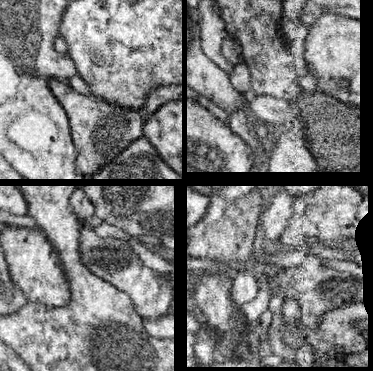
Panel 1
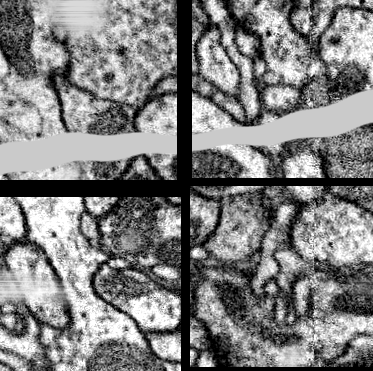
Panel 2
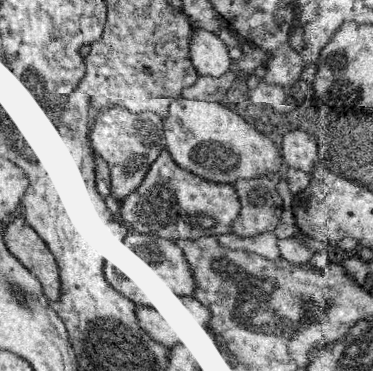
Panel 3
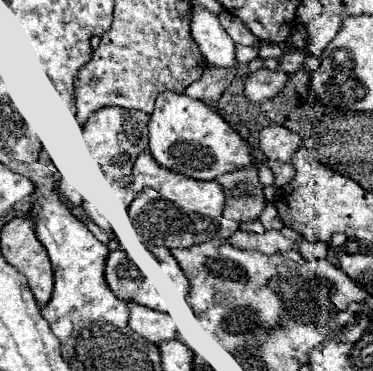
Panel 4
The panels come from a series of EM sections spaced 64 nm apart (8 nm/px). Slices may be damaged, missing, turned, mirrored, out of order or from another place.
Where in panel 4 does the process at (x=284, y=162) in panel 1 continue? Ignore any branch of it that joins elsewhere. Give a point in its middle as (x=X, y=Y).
(x=277, y=142)

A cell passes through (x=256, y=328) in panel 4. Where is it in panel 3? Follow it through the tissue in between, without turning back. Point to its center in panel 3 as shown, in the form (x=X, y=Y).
(x=268, y=320)

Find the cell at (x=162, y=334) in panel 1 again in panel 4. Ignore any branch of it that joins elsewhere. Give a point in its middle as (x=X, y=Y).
(x=157, y=327)

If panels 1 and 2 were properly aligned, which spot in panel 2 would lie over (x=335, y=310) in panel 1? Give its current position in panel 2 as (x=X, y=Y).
(x=346, y=325)

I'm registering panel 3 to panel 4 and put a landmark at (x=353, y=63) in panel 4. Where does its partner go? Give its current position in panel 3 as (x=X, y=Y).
(x=348, y=69)

